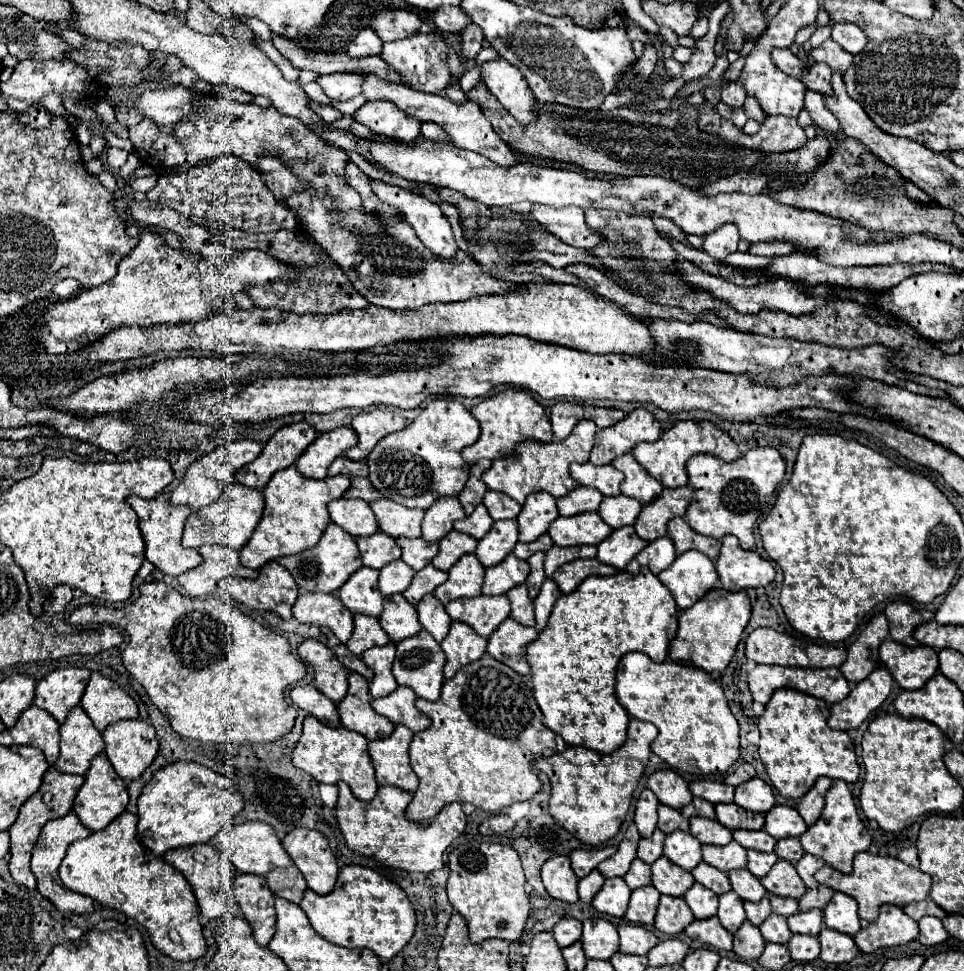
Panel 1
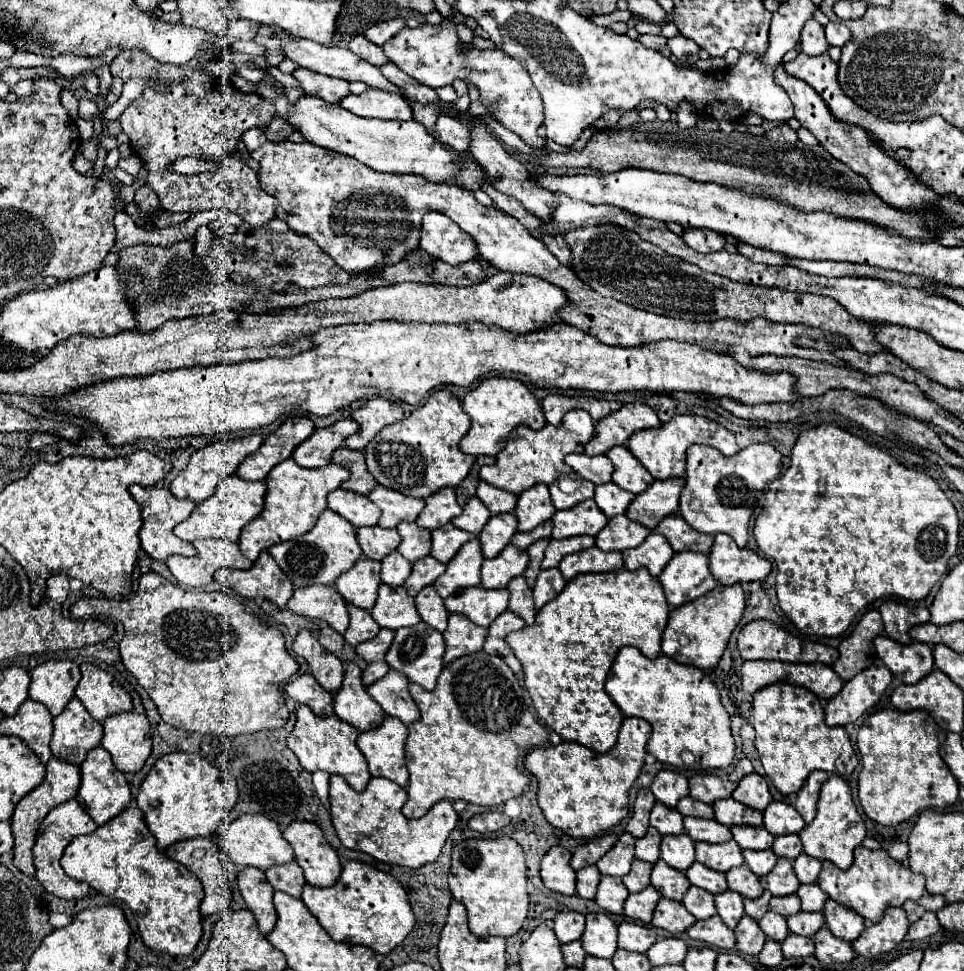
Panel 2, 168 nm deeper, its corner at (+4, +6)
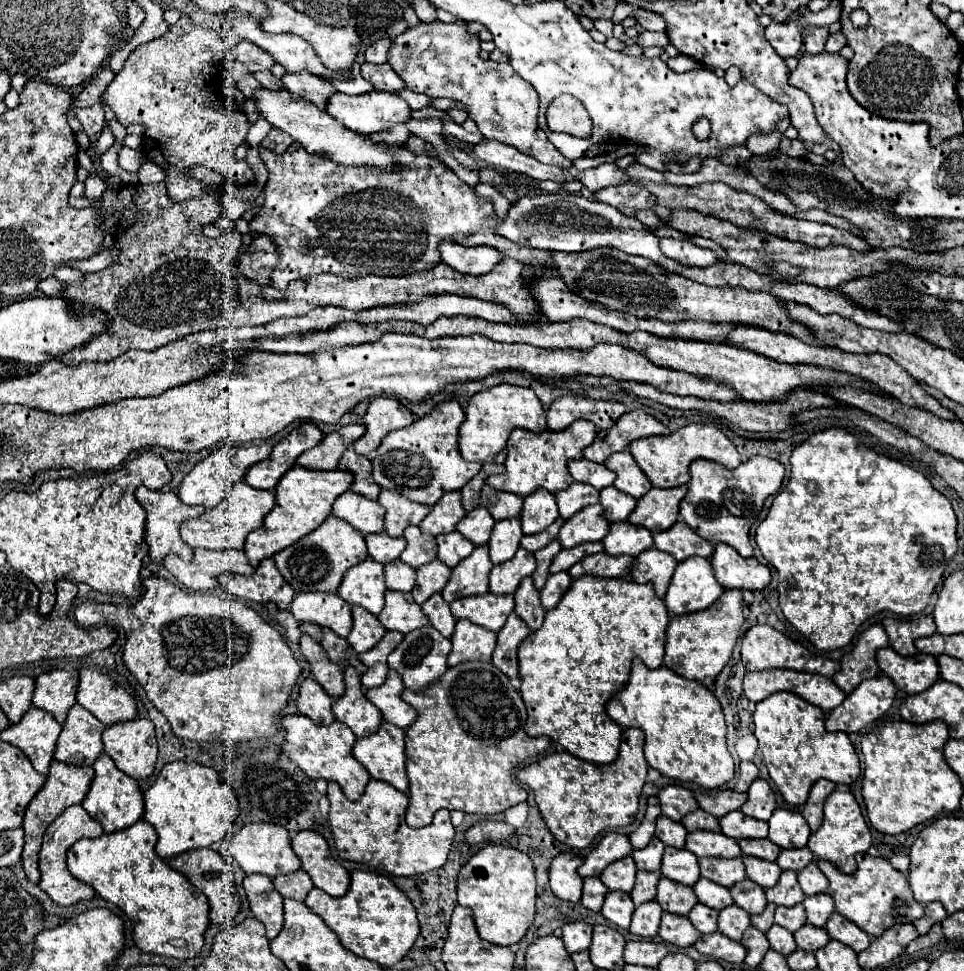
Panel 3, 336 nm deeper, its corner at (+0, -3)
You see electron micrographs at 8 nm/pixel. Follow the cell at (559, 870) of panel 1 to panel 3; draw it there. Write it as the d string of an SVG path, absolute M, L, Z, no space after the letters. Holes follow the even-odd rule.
M560 853L550 865L550 887L552 893L564 901L578 903L582 897L582 877L578 875L578 867L584 859L576 853Z

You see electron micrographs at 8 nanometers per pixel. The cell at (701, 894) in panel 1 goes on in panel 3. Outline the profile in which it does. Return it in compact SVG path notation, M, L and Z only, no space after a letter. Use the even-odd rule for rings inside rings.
M698 903L698 905L690 911L688 919L692 921L692 925L694 925L702 935L706 935L706 933L714 933L714 931L716 931L718 911L712 911L710 907L704 907L702 903Z

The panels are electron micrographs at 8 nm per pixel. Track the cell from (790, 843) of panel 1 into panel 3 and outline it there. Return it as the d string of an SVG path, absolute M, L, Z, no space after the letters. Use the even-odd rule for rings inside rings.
M802 847L802 849L782 849L776 863L780 865L780 869L788 871L800 871L804 869L808 863L814 861L814 855L812 851L808 851L808 847Z

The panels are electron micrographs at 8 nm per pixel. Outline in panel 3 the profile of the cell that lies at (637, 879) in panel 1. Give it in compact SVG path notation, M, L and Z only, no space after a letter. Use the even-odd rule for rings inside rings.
M638 871L636 873L636 885L630 893L634 905L642 905L646 901L652 901L656 897L656 885L660 881L660 873L650 873L650 871Z

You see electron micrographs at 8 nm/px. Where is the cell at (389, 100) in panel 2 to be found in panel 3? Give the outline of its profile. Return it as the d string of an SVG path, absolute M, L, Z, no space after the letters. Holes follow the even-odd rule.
M370 91L362 95L346 95L346 93L334 93L326 101L326 113L334 117L338 123L348 127L350 131L370 135L376 131L384 131L396 123L406 123L410 119L410 107L404 99L400 99L394 93L382 93L382 91Z

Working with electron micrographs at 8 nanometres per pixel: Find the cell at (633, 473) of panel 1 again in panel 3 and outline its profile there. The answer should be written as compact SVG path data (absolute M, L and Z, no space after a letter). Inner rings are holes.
M628 449L608 457L606 467L616 473L614 487L632 495L632 497L636 497L636 499L642 497L652 487L652 483L648 481L644 471L638 467L638 463L634 461L634 457L630 455Z

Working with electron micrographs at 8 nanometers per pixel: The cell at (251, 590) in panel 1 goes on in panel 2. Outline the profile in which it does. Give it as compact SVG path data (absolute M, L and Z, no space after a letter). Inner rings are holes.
M262 552L250 570L220 568L214 578L244 598L262 596L284 608L294 594L294 586L268 552Z

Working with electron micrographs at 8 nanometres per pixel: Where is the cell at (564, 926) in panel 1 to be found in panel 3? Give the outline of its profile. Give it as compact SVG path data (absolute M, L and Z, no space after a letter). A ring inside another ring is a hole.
M578 921L578 923L566 923L562 927L562 939L564 939L566 949L570 953L584 951L592 943L592 925L582 923L582 921Z

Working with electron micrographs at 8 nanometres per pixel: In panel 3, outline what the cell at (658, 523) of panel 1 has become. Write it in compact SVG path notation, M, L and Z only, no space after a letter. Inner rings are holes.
M680 485L674 489L656 489L652 487L646 495L638 499L636 509L628 517L632 525L642 525L652 533L666 531L678 519L678 507L688 487Z

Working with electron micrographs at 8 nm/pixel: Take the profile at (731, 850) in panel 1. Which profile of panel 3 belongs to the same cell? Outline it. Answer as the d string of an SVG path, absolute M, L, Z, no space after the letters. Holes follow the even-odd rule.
M742 857L738 859L700 859L700 871L702 877L722 885L722 887L732 887L738 881L746 879L744 863Z

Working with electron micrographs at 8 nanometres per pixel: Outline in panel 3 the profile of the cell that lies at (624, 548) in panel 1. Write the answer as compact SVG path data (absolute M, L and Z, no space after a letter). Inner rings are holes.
M628 521L612 523L610 533L604 537L604 549L610 555L640 555L654 545L652 533L646 527L636 527Z

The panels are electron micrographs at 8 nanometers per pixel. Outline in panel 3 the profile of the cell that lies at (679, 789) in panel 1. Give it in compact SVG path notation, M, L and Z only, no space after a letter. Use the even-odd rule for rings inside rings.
M668 785L658 793L662 813L674 821L680 821L684 815L698 809L698 803L690 789L684 789L680 785Z

